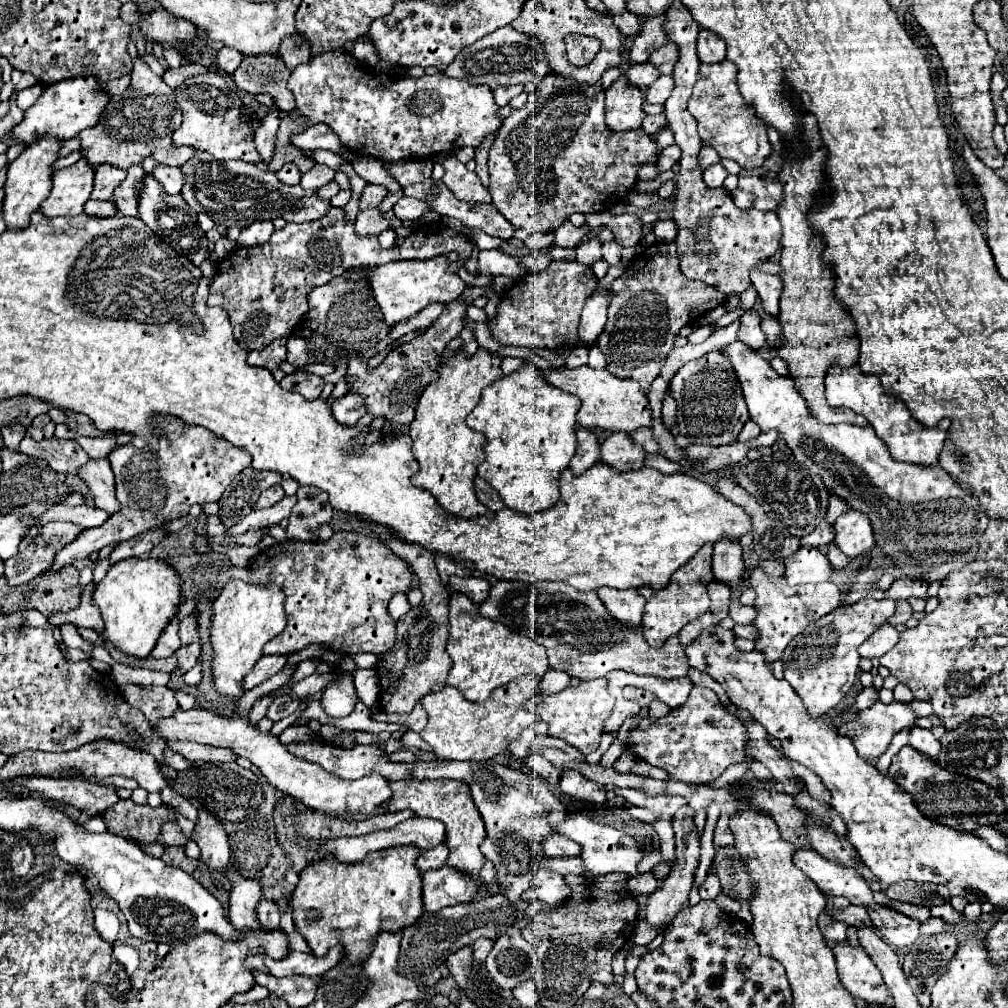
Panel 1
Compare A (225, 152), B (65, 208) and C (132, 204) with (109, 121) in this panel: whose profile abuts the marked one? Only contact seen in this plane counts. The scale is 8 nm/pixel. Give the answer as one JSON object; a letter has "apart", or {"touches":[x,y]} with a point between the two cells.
{"A":{"touches":[179,113]},"B":{"touches":[87,162]},"C":{"touches":[132,164]}}

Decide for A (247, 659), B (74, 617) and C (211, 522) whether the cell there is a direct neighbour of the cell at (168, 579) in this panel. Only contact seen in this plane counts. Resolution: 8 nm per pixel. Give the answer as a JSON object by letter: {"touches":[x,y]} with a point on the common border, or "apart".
{"A":"apart","B":{"touches":[99,617]},"C":"apart"}

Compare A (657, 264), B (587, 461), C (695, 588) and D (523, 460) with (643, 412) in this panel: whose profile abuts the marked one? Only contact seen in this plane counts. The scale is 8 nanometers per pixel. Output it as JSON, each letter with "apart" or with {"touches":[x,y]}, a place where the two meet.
{"A":{"touches":[626,379]},"B":{"touches":[587,428]},"C":"apart","D":{"touches":[566,392]}}

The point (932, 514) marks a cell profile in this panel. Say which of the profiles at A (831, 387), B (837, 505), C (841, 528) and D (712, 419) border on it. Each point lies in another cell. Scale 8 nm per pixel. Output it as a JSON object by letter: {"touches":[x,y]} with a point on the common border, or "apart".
{"A":{"touches":[890,453]},"B":{"touches":[842,498]},"C":{"touches":[870,524]},"D":{"touches":[738,382]}}

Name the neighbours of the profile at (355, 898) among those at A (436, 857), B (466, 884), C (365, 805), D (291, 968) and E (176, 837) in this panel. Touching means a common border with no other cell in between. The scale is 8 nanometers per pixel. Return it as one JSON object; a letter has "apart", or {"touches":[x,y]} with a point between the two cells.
{"A":{"touches":[416,863]},"B":{"touches":[420,893]},"C":"apart","D":{"touches":[329,950]},"E":"apart"}

